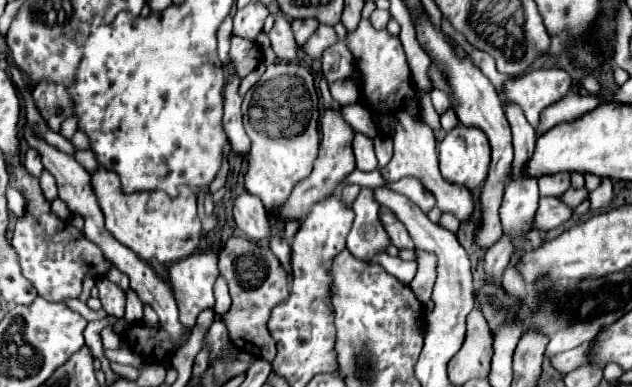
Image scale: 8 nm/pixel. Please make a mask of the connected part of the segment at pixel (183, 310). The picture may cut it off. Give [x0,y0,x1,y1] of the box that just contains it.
[168,254,218,334]

